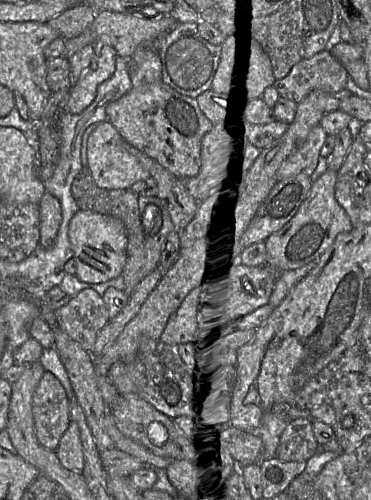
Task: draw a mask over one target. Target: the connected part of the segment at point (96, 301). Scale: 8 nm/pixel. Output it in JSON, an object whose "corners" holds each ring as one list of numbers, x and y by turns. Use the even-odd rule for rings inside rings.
{"corners":[[92,288,82,289,54,311,57,325,91,353,96,336,109,319,102,296]]}

